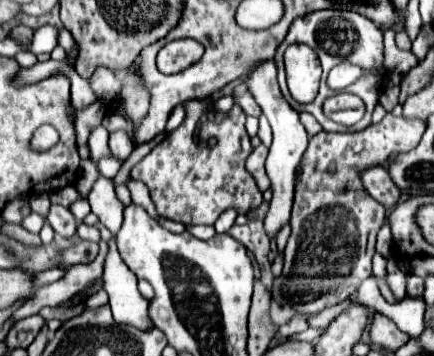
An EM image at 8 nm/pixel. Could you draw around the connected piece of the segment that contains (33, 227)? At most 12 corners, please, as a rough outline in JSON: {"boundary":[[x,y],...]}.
{"boundary":[[33,212],[21,226],[29,232],[39,232],[43,218]]}

